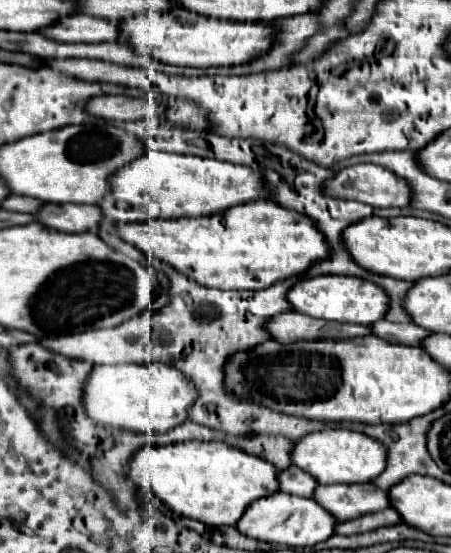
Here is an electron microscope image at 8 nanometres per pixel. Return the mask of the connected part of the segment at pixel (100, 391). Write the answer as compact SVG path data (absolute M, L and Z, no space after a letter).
M95 365L83 385L83 407L87 417L105 429L133 433L167 433L187 421L187 409L197 393L183 375L169 365Z

